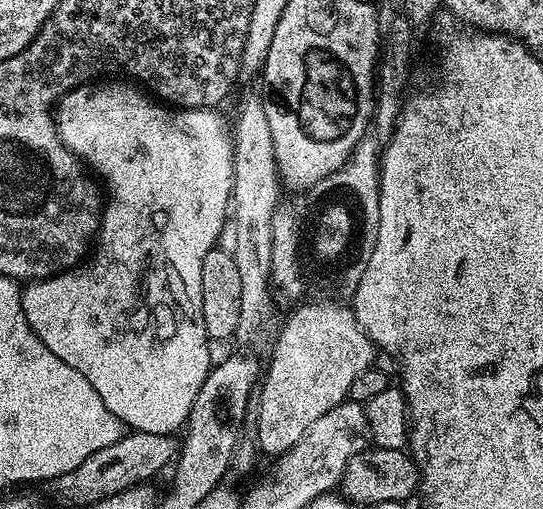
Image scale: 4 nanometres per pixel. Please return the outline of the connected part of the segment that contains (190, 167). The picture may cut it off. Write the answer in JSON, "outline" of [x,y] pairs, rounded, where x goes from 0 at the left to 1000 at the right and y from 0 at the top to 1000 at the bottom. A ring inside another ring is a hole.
{"outline":[[[188,155],[179,163],[144,167],[131,183],[120,183],[105,200],[103,251],[109,275],[145,316],[157,320],[168,334],[173,330],[171,338],[182,350],[188,346],[195,354],[195,371],[192,363],[195,389],[177,460],[180,491],[173,497],[173,513],[158,509],[138,521],[134,528],[101,536],[98,544],[79,544],[53,554],[41,568],[41,609],[74,674],[81,674],[81,682],[88,682],[88,690],[96,690],[103,705],[118,705],[125,721],[147,729],[147,737],[155,737],[155,745],[169,752],[177,776],[192,784],[192,800],[199,800],[206,815],[221,821],[227,837],[258,851],[319,853],[320,843],[333,845],[350,821],[354,792],[361,792],[361,776],[368,776],[368,760],[376,760],[376,745],[390,723],[368,587],[368,523],[376,517],[376,501],[383,501],[383,493],[403,479],[401,464],[407,462],[409,448],[414,442],[418,448],[420,442],[420,413],[427,403],[424,377],[431,365],[427,253],[420,238],[414,238],[394,214],[308,210],[263,181],[252,165],[230,167],[217,157],[225,155]]]}

